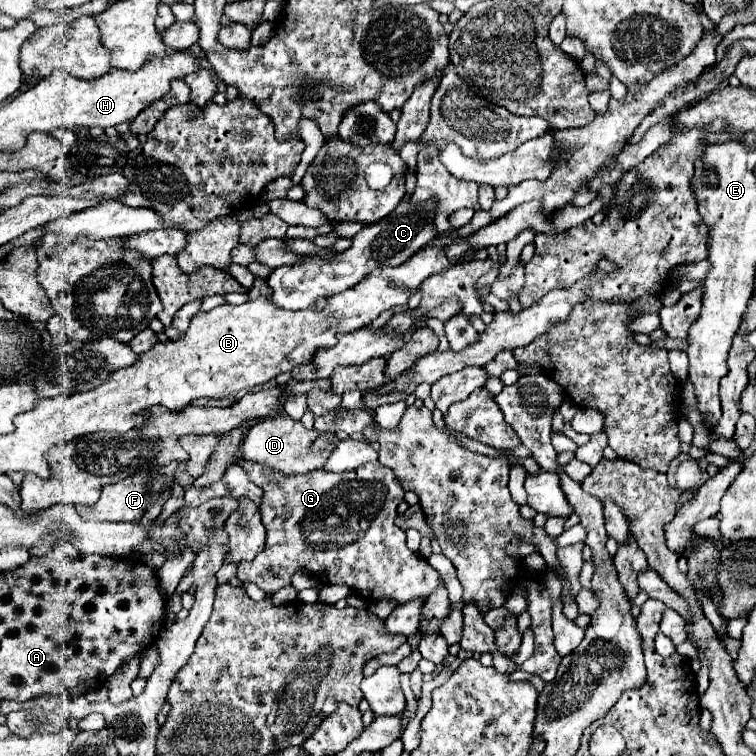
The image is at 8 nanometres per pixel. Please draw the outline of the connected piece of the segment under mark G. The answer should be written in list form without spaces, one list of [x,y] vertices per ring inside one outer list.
[[[240,461],[248,477],[264,489],[264,499],[260,505],[262,523],[266,527],[266,547],[250,563],[240,563],[236,577],[240,581],[250,581],[258,585],[268,597],[290,585],[290,579],[298,571],[312,571],[314,577],[324,583],[342,583],[352,591],[360,591],[366,601],[394,601],[398,607],[416,599],[428,599],[440,585],[444,585],[440,573],[428,565],[416,553],[406,547],[406,535],[394,525],[396,507],[404,499],[404,489],[396,481],[390,469],[384,469],[378,461],[364,465],[352,473],[328,473],[324,469],[310,471],[296,477],[272,477],[272,473],[262,473],[264,467]]]

